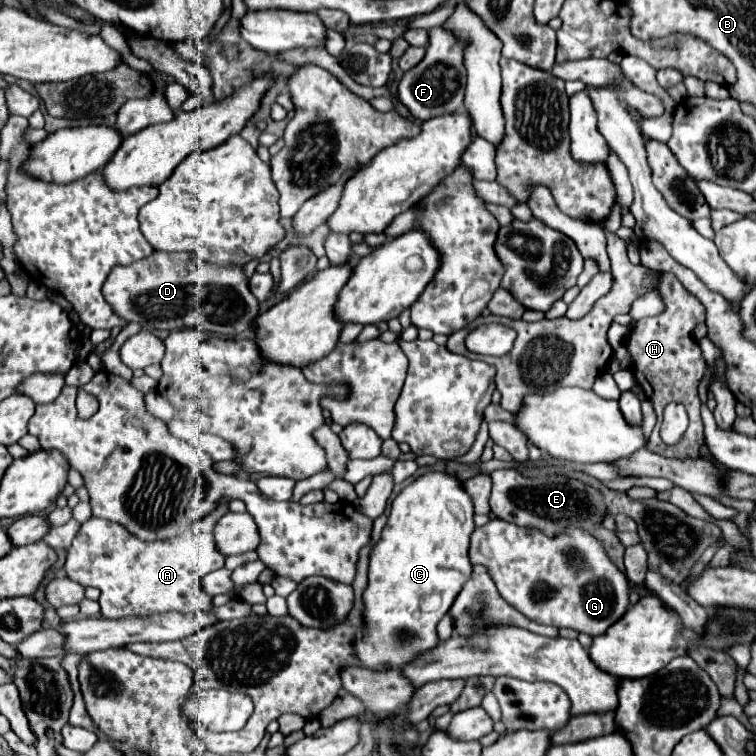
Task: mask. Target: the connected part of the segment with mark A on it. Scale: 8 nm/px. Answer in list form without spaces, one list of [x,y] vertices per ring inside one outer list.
[[[221,498],[211,514],[195,522],[185,534],[165,542],[141,542],[139,538],[133,538],[129,530],[123,530],[121,524],[91,518],[81,526],[69,548],[65,572],[71,580],[101,590],[99,604],[105,618],[141,616],[167,610],[181,610],[185,614],[209,612],[213,608],[213,596],[203,590],[201,580],[225,564],[225,556],[213,542],[213,528],[227,508],[229,500]]]

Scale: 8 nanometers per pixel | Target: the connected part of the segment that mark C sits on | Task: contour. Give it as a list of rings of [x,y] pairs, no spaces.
[[[431,470],[415,478],[405,486],[391,504],[391,514],[383,528],[379,544],[369,558],[369,584],[363,594],[363,638],[357,640],[357,654],[371,670],[399,670],[411,662],[413,656],[433,648],[437,644],[437,622],[451,608],[459,590],[471,576],[471,562],[467,556],[469,536],[475,530],[473,524],[473,500],[465,492],[463,482],[449,472]]]

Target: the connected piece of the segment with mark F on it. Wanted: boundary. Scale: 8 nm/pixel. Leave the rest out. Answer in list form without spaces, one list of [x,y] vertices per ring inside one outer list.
[[[443,28],[429,30],[429,46],[425,58],[403,74],[399,82],[399,100],[411,110],[419,120],[429,120],[441,114],[463,110],[463,92],[465,92],[465,68],[463,68],[463,44]]]

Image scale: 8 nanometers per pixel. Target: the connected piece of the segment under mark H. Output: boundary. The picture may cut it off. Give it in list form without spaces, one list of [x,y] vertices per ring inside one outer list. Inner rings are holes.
[[[669,272],[661,274],[659,292],[661,292],[665,306],[667,306],[665,312],[661,312],[655,318],[641,318],[635,324],[635,328],[631,330],[631,336],[627,342],[627,350],[633,358],[635,372],[639,374],[639,376],[635,376],[635,380],[643,388],[645,396],[655,404],[655,412],[657,412],[657,426],[647,442],[647,448],[651,452],[657,452],[657,454],[667,456],[667,458],[687,458],[687,456],[697,458],[699,446],[703,444],[703,422],[699,416],[701,404],[699,404],[697,384],[705,374],[705,360],[703,360],[699,344],[693,340],[693,328],[697,322],[705,320],[705,308]],[[671,402],[679,402],[687,408],[689,428],[677,444],[665,446],[665,442],[661,442],[661,438],[659,438],[659,426],[663,420],[663,408]]]

